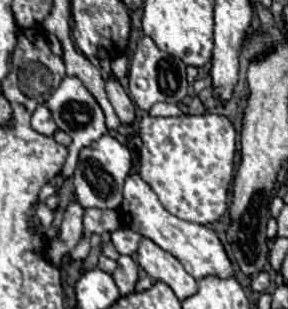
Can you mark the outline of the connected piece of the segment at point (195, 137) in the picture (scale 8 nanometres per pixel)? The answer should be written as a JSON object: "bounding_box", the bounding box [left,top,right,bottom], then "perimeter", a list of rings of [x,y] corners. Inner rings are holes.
{"bounding_box":[139,114,237,224],"perimeter":[[[181,114],[175,118],[155,118],[143,116],[139,122],[139,174],[155,190],[161,204],[169,208],[175,216],[197,222],[211,224],[217,222],[227,210],[227,190],[233,180],[235,168],[235,150],[237,150],[237,132],[227,116],[221,114]]]}

